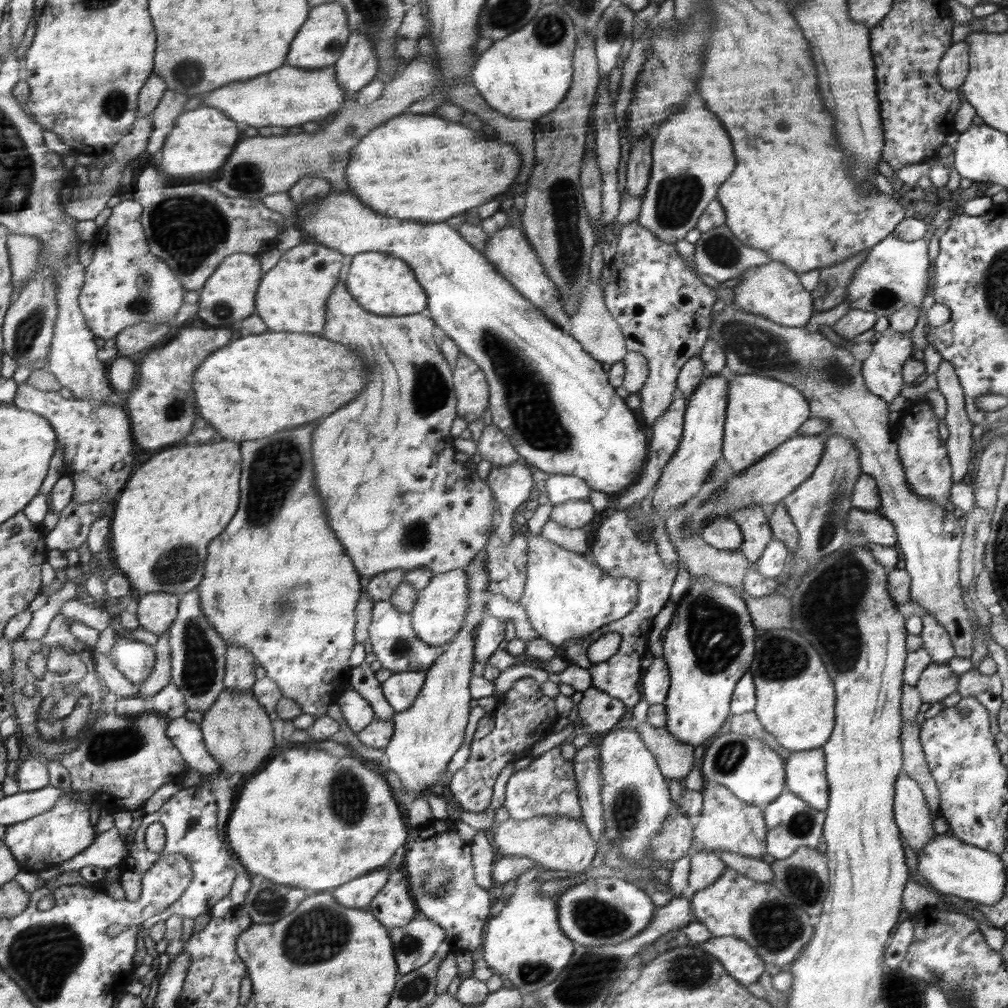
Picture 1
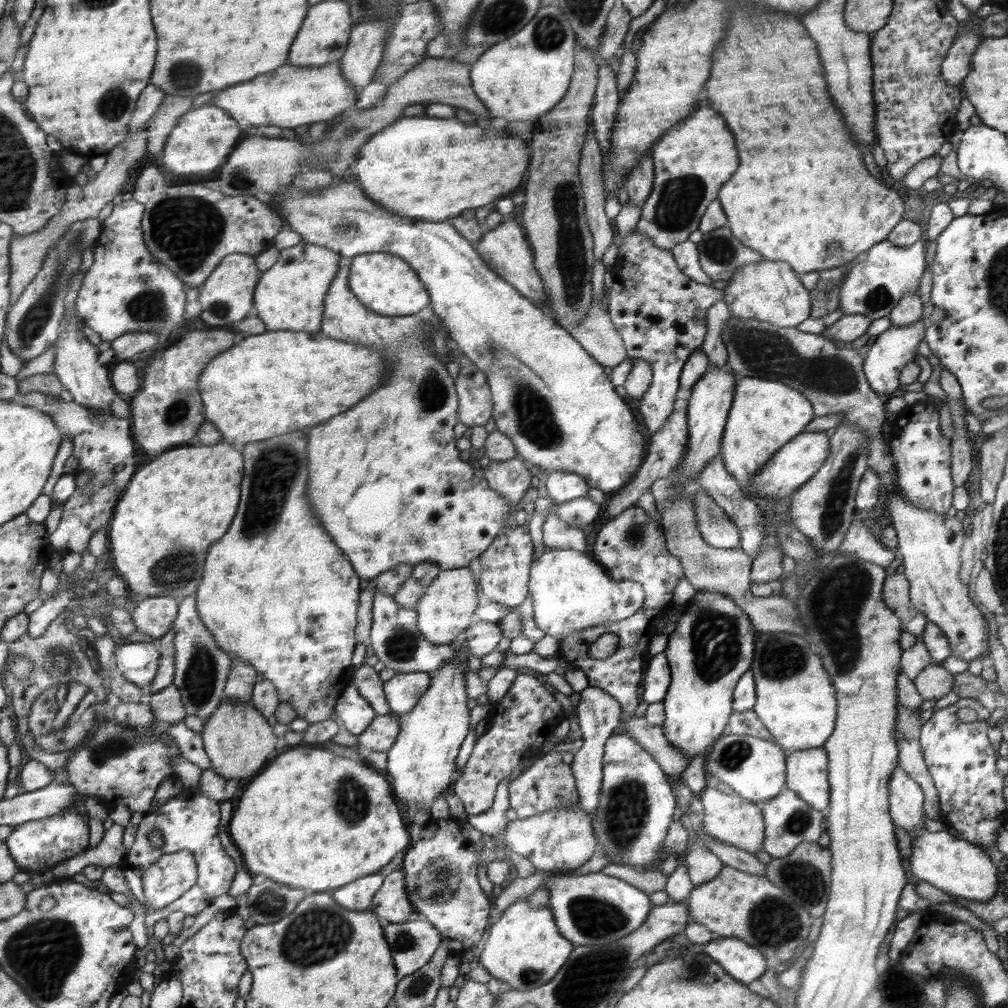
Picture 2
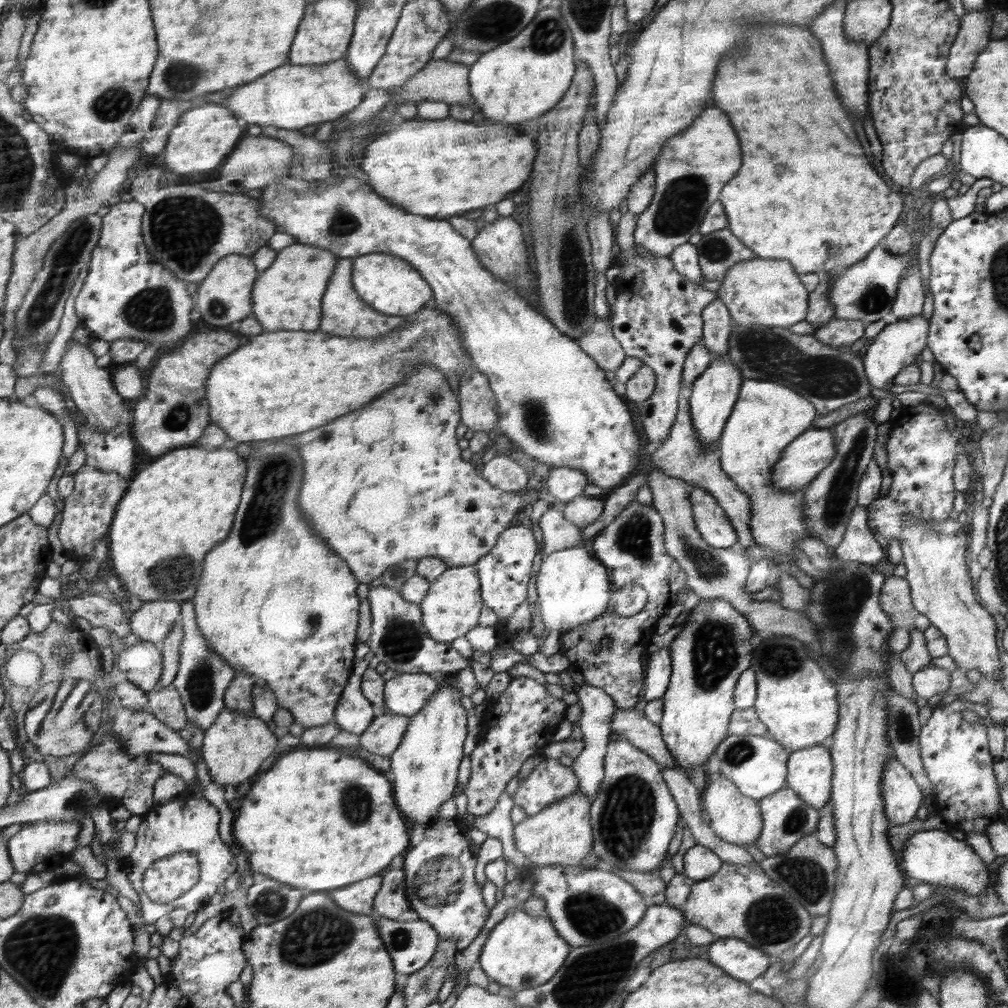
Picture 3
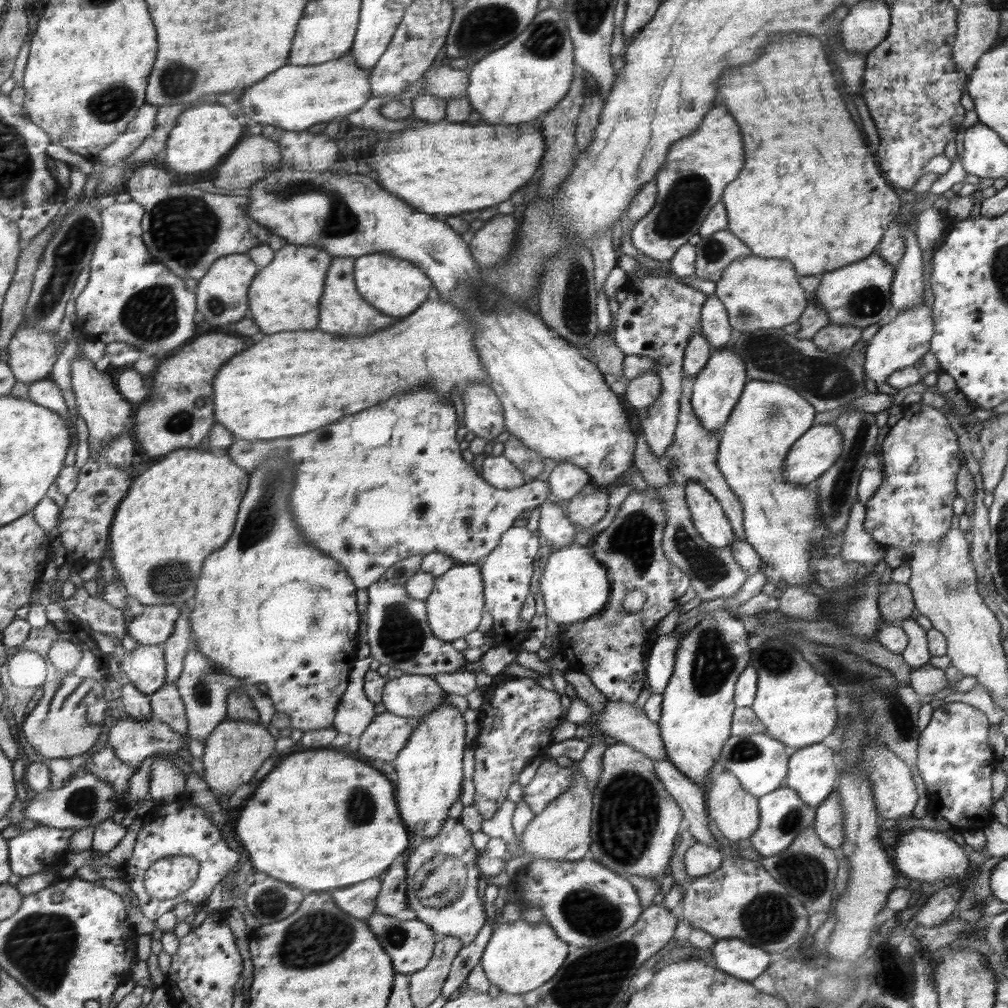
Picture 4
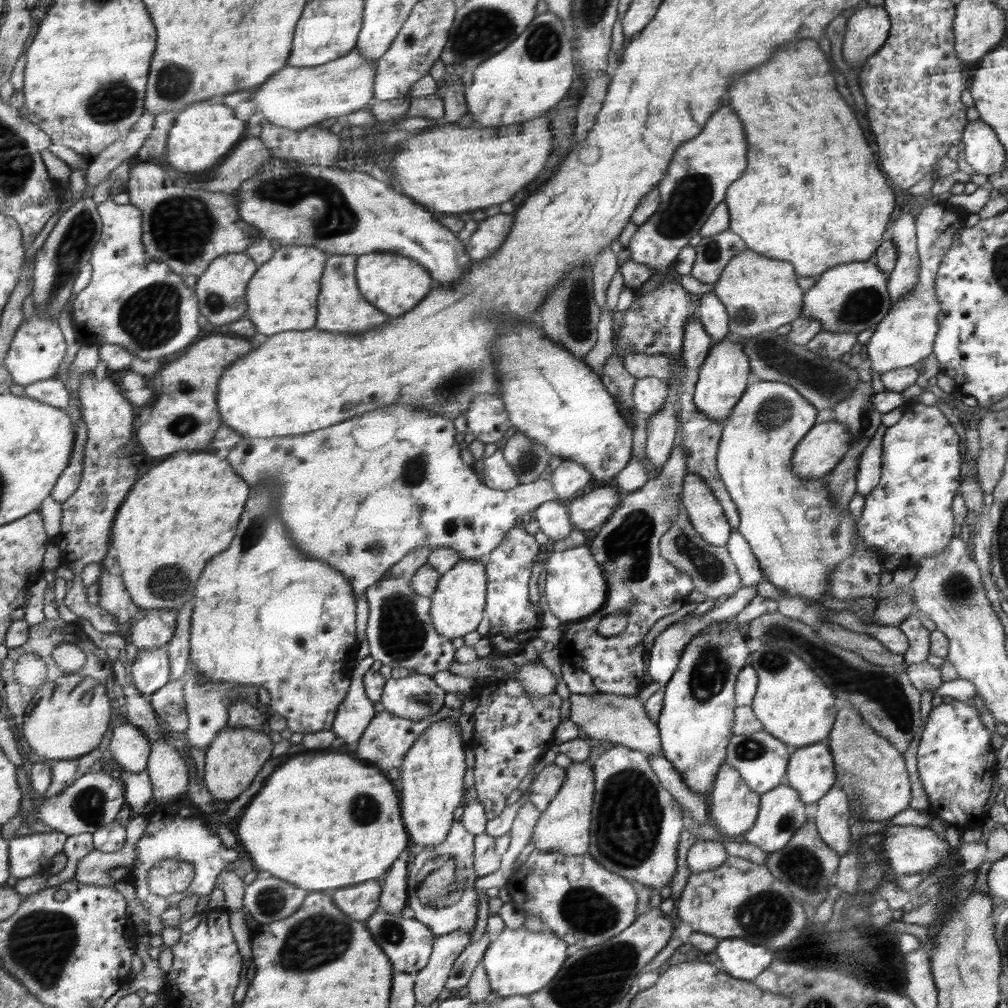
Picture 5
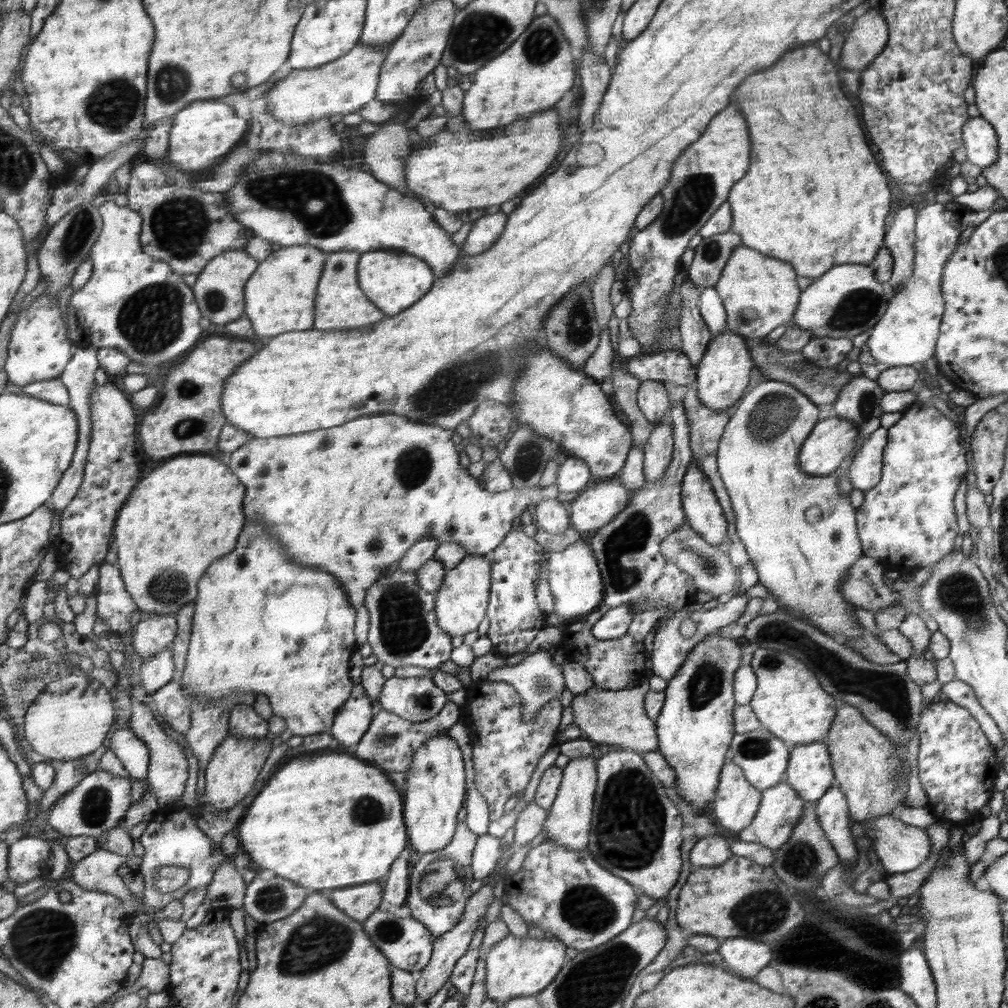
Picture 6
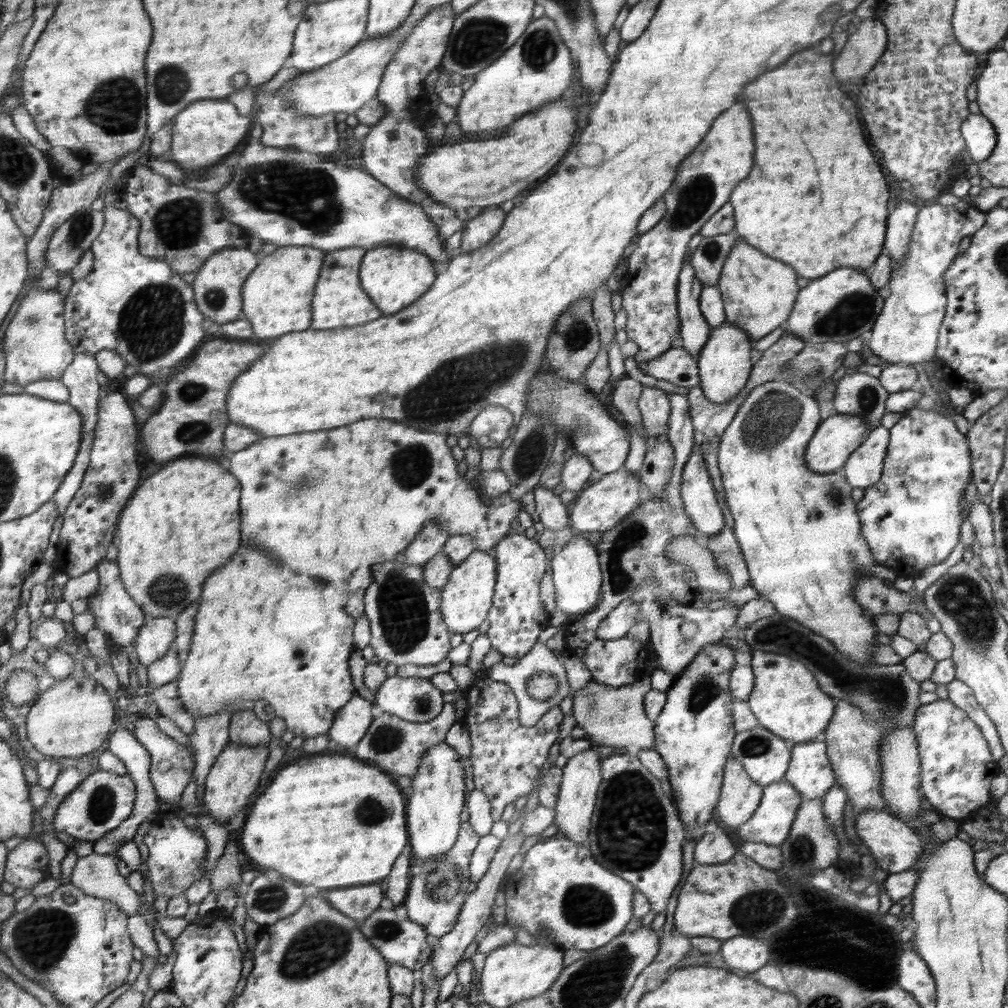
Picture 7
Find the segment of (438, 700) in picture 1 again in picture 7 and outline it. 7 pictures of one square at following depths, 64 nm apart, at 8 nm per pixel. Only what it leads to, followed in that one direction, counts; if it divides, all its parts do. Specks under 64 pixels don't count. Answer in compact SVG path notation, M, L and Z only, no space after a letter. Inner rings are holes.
M445 742L426 750L420 766L412 776L412 785L408 790L410 800L406 805L406 814L409 816L406 817L406 822L409 823L412 858L424 860L428 857L444 856L458 840L462 824L460 813L468 792L458 752Z

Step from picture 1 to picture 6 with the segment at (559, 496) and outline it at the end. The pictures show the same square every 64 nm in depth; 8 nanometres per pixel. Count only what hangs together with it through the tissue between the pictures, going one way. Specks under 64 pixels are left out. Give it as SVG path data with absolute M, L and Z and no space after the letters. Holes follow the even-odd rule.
M568 457L560 465L556 478L558 491L562 494L586 490L594 481L593 474L586 462L574 457Z

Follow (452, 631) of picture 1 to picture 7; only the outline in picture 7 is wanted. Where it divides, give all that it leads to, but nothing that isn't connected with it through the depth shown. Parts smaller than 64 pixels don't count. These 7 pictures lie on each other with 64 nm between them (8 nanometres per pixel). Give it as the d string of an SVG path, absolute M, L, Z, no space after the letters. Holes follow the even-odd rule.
M472 552L458 567L454 567L448 582L440 589L442 618L445 626L455 634L462 636L477 630L486 620L492 606L494 586L496 584L497 562L492 553Z

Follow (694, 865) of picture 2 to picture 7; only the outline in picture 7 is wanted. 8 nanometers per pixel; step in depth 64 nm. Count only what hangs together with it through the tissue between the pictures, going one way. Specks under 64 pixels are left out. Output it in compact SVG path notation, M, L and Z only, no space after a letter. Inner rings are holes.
M719 824L702 831L694 847L696 864L722 864L732 860L736 854L737 846L730 840L728 829Z

